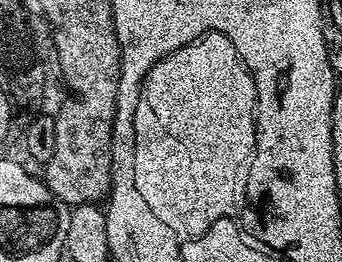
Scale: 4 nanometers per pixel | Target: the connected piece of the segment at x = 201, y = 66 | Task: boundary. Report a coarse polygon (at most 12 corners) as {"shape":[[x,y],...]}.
{"shape":[[226,34],[150,63],[134,180],[175,238],[245,206],[254,78]]}

